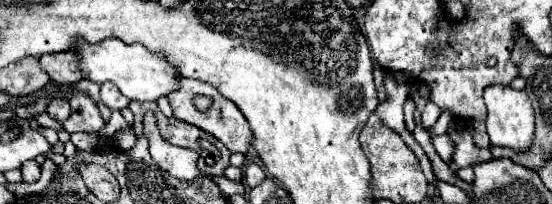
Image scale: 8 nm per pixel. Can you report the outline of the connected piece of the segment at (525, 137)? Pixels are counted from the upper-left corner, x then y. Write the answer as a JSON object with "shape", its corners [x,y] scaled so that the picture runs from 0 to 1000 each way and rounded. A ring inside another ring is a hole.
{"shape":[[[888,417],[877,436],[877,505],[884,525],[880,632],[884,632],[891,711],[949,740],[949,721],[964,701],[964,642],[967,642],[967,534],[957,466],[920,417]]]}

